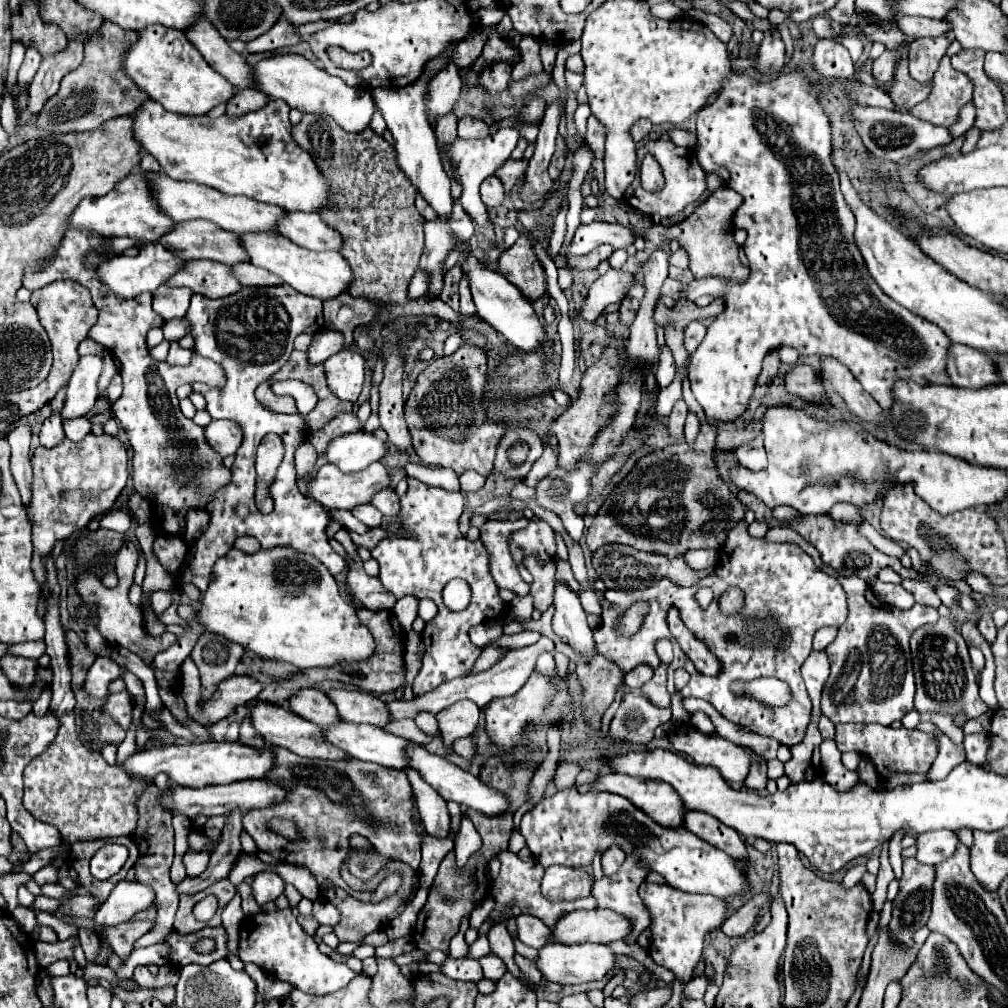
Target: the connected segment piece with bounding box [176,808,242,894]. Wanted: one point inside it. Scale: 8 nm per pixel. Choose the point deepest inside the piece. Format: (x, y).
(222, 858)

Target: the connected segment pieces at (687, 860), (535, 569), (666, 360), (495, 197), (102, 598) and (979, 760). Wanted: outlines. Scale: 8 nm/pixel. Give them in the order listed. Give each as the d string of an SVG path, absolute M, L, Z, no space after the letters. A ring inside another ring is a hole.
M576 788L560 790L554 796L538 802L522 816L520 834L524 836L532 856L544 868L552 864L582 868L592 864L594 856L602 856L606 848L618 846L626 856L638 858L642 868L662 874L670 886L682 892L732 898L750 888L748 880L734 866L734 860L726 852L706 844L706 840L700 840L684 826L660 826L628 798L610 792L590 790L580 794Z
M526 554L524 556L524 566L530 570L534 576L534 582L530 586L530 594L534 596L534 608L546 610L552 604L552 592L554 592L554 572L556 568L550 562L544 562L536 554Z
M662 346L660 350L660 364L656 370L656 380L660 384L660 388L666 388L676 376L676 366L674 366L674 358L668 346Z
M496 176L486 178L480 186L480 196L482 196L482 200L486 202L488 208L500 206L502 200L504 200L504 186L502 186L500 178L496 178Z
M126 542L118 554L116 554L116 574L118 574L118 586L116 588L106 588L102 586L102 582L96 578L96 574L92 572L84 572L80 574L78 578L78 594L80 598L86 600L86 596L90 596L92 602L98 602L98 630L100 634L110 640L112 646L122 646L134 654L138 654L146 664L152 664L154 656L158 652L164 652L166 648L170 648L178 638L172 634L172 632L164 632L162 636L158 638L152 638L144 626L141 624L141 619L143 619L142 609L140 606L132 606L128 597L130 586L132 586L132 580L134 580L134 570L136 570L136 562L138 562L138 552L136 552L136 546L132 542Z
M970 734L964 736L964 750L966 750L966 760L974 764L984 764L986 762L986 752L988 752L988 734Z

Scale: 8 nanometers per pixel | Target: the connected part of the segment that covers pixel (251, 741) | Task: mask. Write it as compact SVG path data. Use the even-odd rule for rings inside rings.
M242 716L242 722L240 722L240 744L246 744L246 746L250 746L250 748L266 748L266 742L256 734L256 732L252 732L252 728L250 728L250 720L246 718L246 716Z

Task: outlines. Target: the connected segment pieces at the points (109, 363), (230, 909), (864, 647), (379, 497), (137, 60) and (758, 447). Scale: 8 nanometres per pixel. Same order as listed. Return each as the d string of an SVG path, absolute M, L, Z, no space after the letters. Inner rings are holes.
M104 354L104 372L100 376L100 382L98 382L98 390L100 390L100 396L104 394L106 386L110 384L110 380L114 378L114 374L118 374L118 360L112 356L112 354Z
M236 894L232 898L232 902L224 908L222 912L222 926L226 928L226 934L228 934L228 962L240 970L244 966L244 962L236 956L236 948L238 948L238 932L240 932L240 922L244 918L244 912L240 908L240 896Z
M776 526L764 536L768 542L794 542L806 550L814 564L826 572L838 576L844 592L848 594L848 618L838 628L838 636L828 644L826 654L830 658L830 676L822 690L822 714L836 722L878 722L890 726L894 720L902 720L906 712L914 708L914 672L910 656L910 636L914 630L934 624L940 616L932 606L914 604L910 610L880 604L866 582L856 576L840 576L820 560L818 550L802 540L794 530Z
M380 488L374 496L372 496L372 500L370 500L370 504L372 506L376 506L384 516L388 516L388 518L396 518L398 514L400 514L400 502L398 502L398 496L396 496L396 492L392 490L392 488Z
M162 24L138 30L138 40L124 52L122 68L142 92L158 100L168 112L176 114L206 114L234 96L234 86L202 58L186 40L184 32Z
M759 434L753 441L735 450L739 463L752 471L761 471L767 467L767 456L764 450L764 437Z

